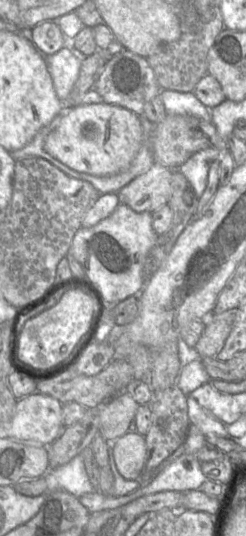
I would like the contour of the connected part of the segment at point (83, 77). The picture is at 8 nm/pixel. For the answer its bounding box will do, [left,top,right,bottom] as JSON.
[62,50,111,109]

